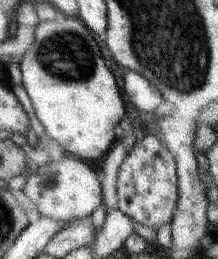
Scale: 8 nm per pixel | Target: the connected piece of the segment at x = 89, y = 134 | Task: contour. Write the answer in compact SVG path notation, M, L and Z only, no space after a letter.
M63 16L55 21L41 21L37 28L35 28L35 40L33 40L33 44L27 48L27 52L25 52L23 60L21 60L20 67L21 72L23 73L23 88L31 99L31 104L33 105L37 121L43 125L46 135L52 140L56 140L66 152L75 155L75 157L78 157L83 161L105 160L109 150L119 137L118 124L124 117L125 106L121 99L121 94L119 94L119 88L117 88L115 78L111 73L111 70L105 65L105 60L103 56L101 56L101 52L99 52L99 46L97 46L97 42L95 42L95 35L87 29L77 17Z

